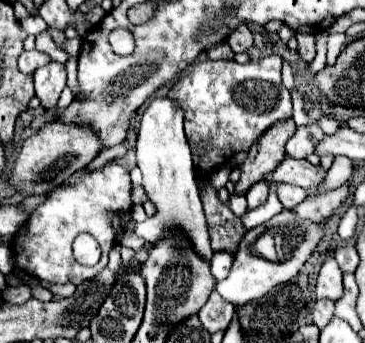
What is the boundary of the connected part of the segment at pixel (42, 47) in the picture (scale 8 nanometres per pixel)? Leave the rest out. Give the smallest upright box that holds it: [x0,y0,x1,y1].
[35,31,67,63]

